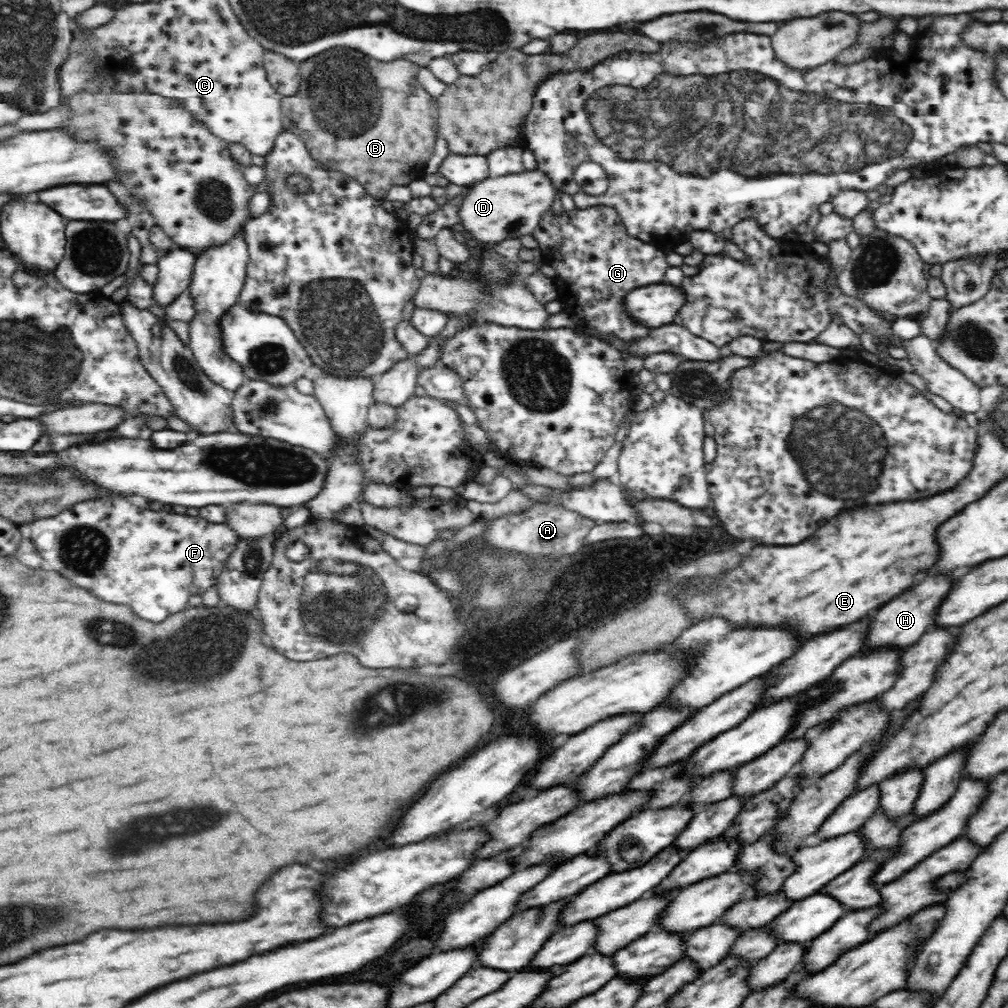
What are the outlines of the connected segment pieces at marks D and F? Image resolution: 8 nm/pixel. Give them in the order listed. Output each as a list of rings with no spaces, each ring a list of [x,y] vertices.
[[[525,169],[508,176],[489,176],[469,188],[462,197],[458,223],[465,236],[480,244],[498,244],[507,238],[520,239],[535,231],[559,191],[550,181],[550,176],[539,169]]]
[[[110,496],[77,502],[58,516],[43,517],[27,525],[30,528],[30,540],[42,557],[41,568],[60,573],[72,584],[90,590],[106,602],[130,604],[138,616],[150,622],[166,620],[166,616],[188,608],[190,596],[202,595],[208,588],[216,586],[230,552],[242,540],[225,522],[214,524],[200,516],[140,510],[124,498]]]

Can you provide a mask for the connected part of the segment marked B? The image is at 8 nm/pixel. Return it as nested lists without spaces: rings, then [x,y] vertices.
[[[334,48],[330,52],[326,50],[324,54],[314,56],[314,60],[306,60],[306,64],[304,62],[299,63],[301,76],[299,91],[294,96],[282,97],[281,111],[283,127],[285,130],[293,132],[302,140],[307,146],[307,152],[311,155],[311,158],[317,160],[323,168],[327,168],[330,171],[338,171],[357,180],[370,196],[382,200],[392,186],[408,185],[413,180],[422,179],[426,174],[427,162],[430,160],[432,152],[434,152],[434,140],[436,140],[436,132],[438,131],[437,99],[432,98],[420,83],[418,83],[417,74],[422,63],[417,60],[416,62],[418,64],[412,64],[412,62],[414,62],[414,58],[382,63],[378,60],[370,60],[370,56],[362,56],[362,52],[356,52],[356,50],[350,50],[350,48]]]

